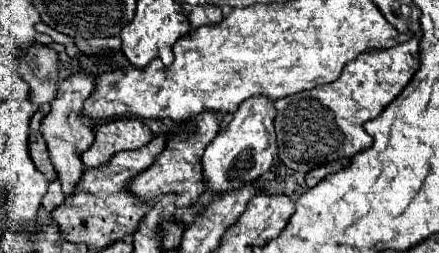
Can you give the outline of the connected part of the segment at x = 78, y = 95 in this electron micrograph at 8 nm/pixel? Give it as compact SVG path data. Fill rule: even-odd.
M39 21L35 25L35 29L39 33L49 35L54 42L65 45L66 54L69 55L69 61L67 61L67 69L71 69L71 73L67 73L67 77L59 83L59 95L57 99L51 103L51 111L43 117L41 121L41 133L47 141L47 147L49 147L49 155L51 155L51 161L55 165L55 171L59 175L59 181L63 185L63 193L65 195L71 195L77 181L81 179L83 175L83 163L81 163L81 153L87 151L87 147L91 147L93 143L93 129L83 125L81 121L81 113L83 113L83 101L93 93L95 89L95 77L91 77L91 73L83 73L83 69L77 69L79 65L79 57L83 55L77 47L75 47L74 40L67 35L59 33L55 29L45 25L42 21Z

